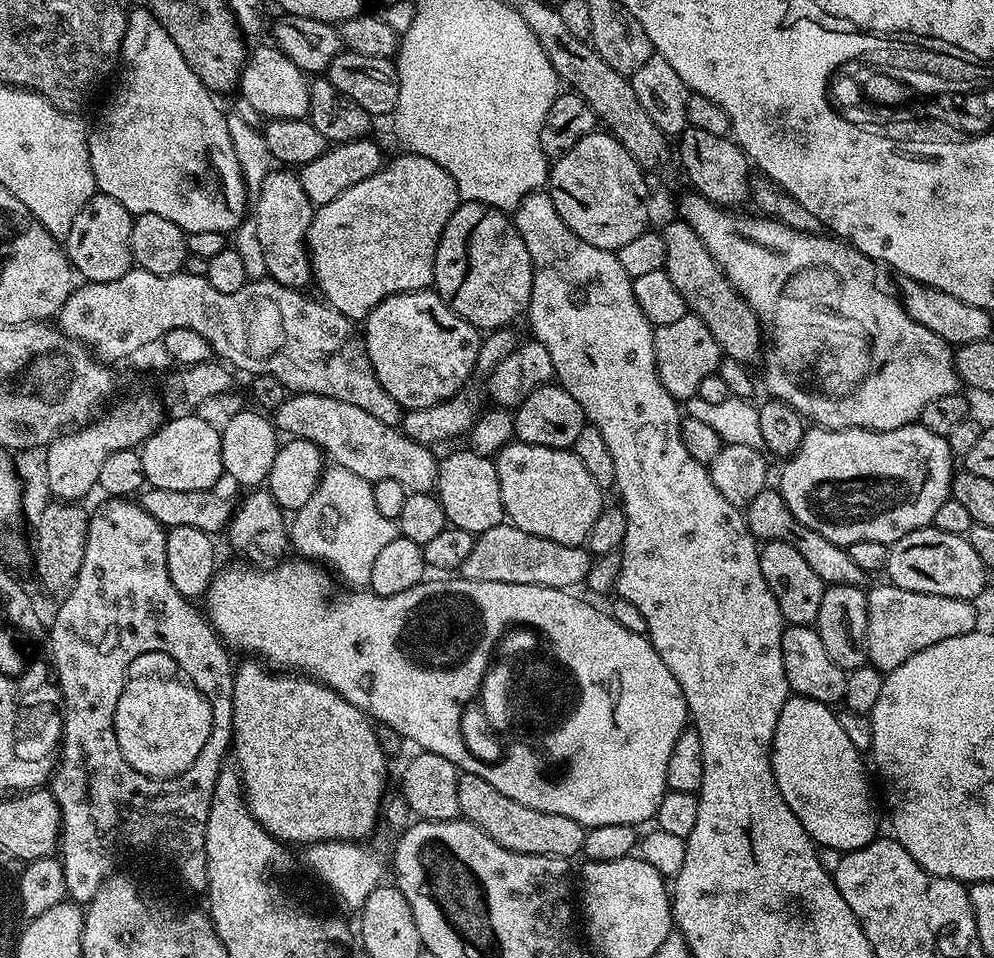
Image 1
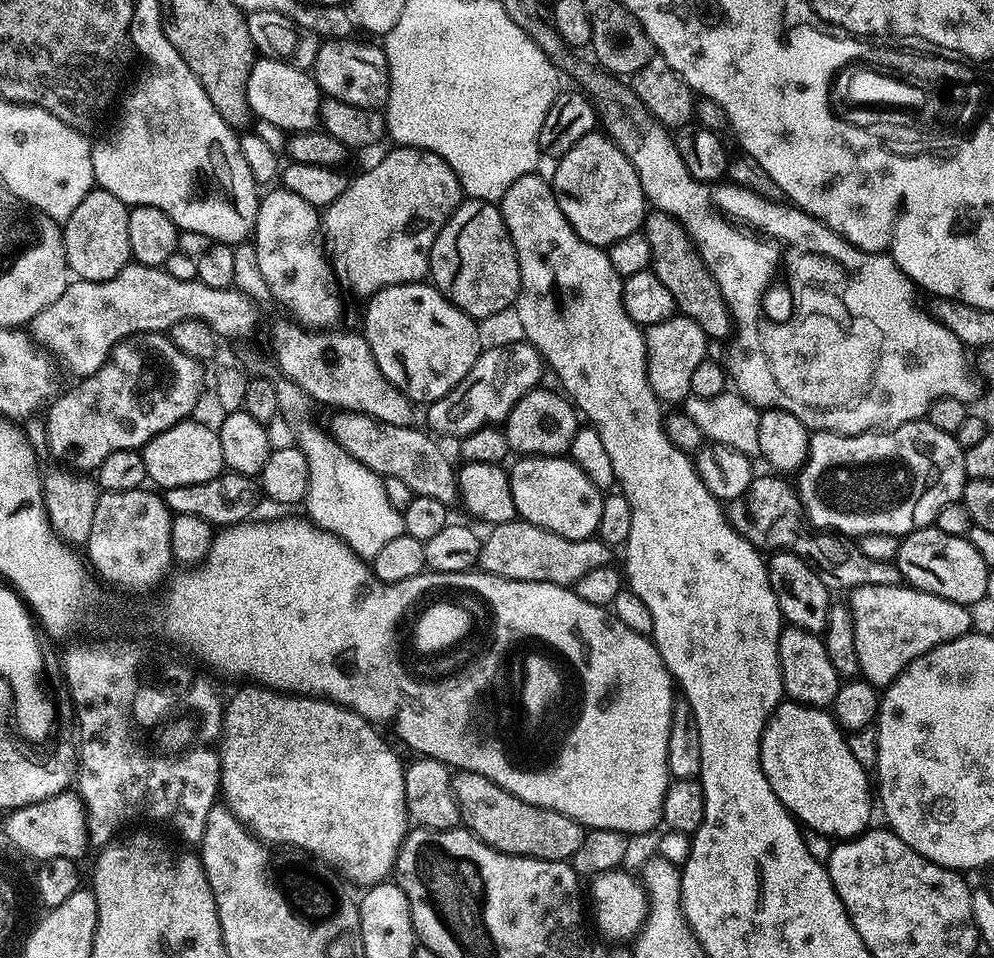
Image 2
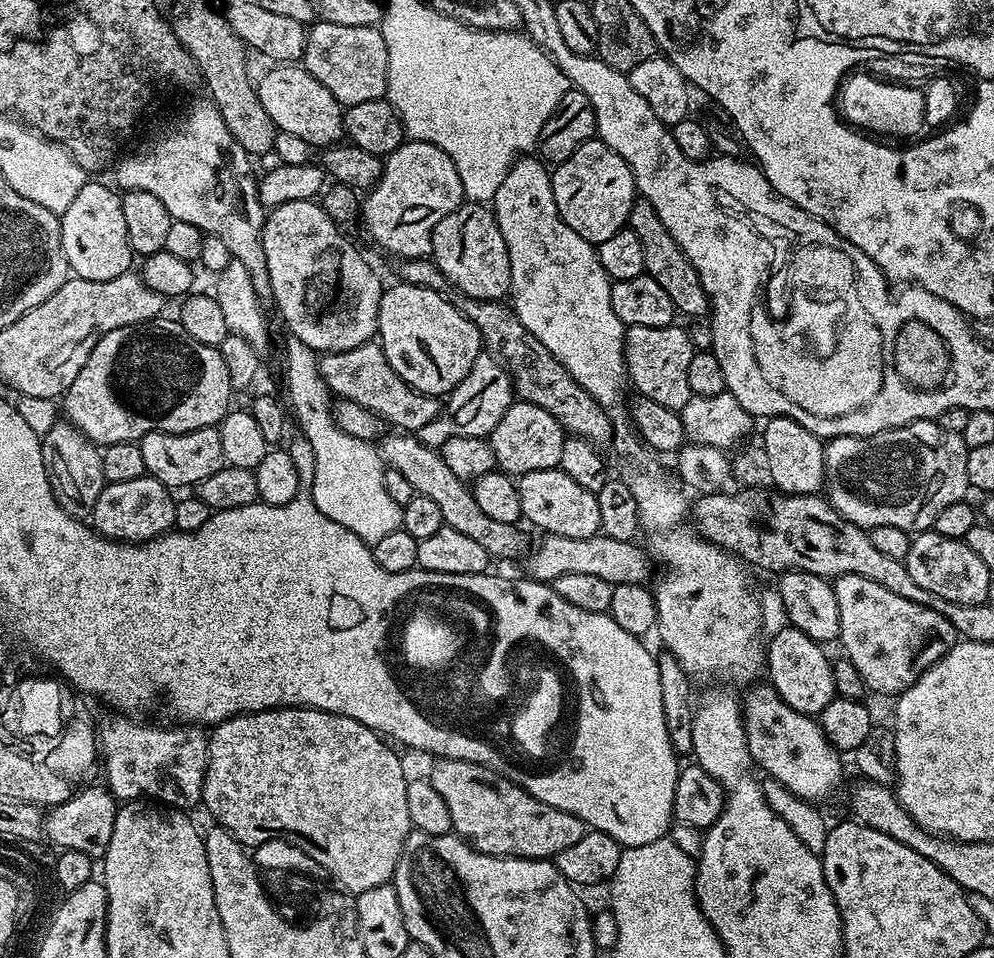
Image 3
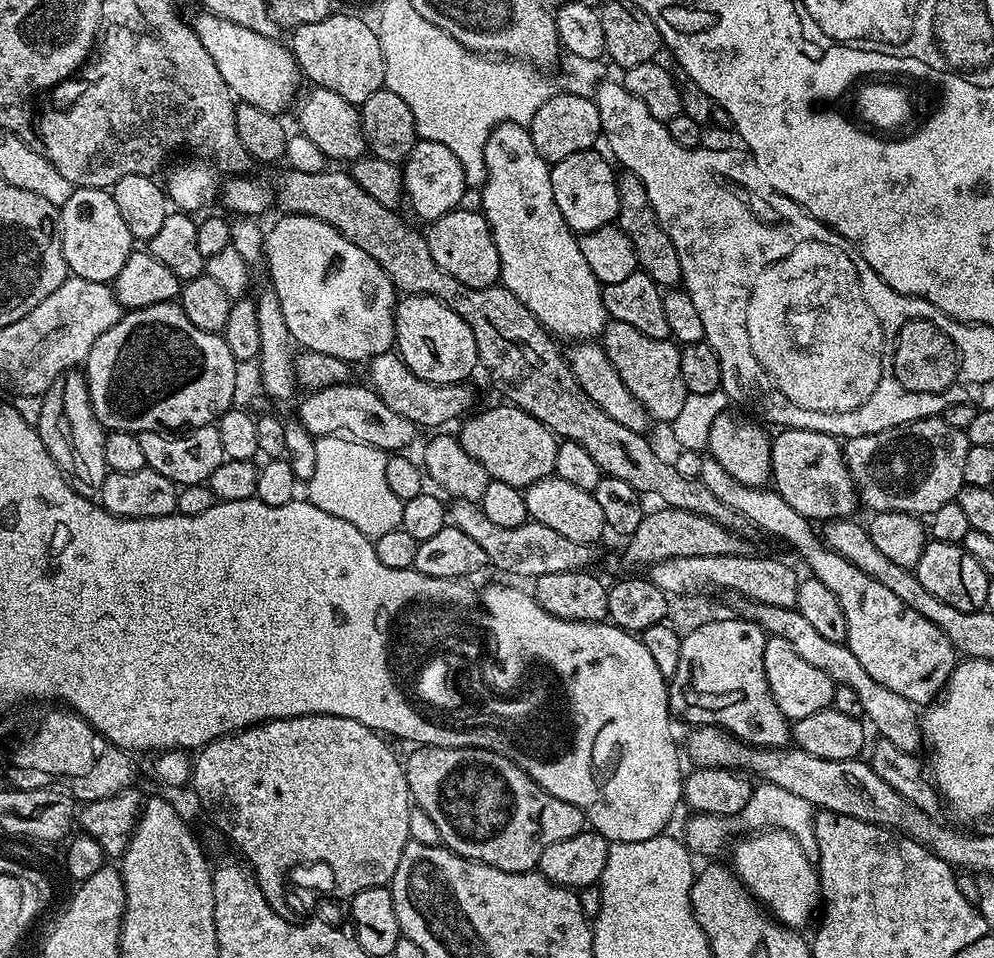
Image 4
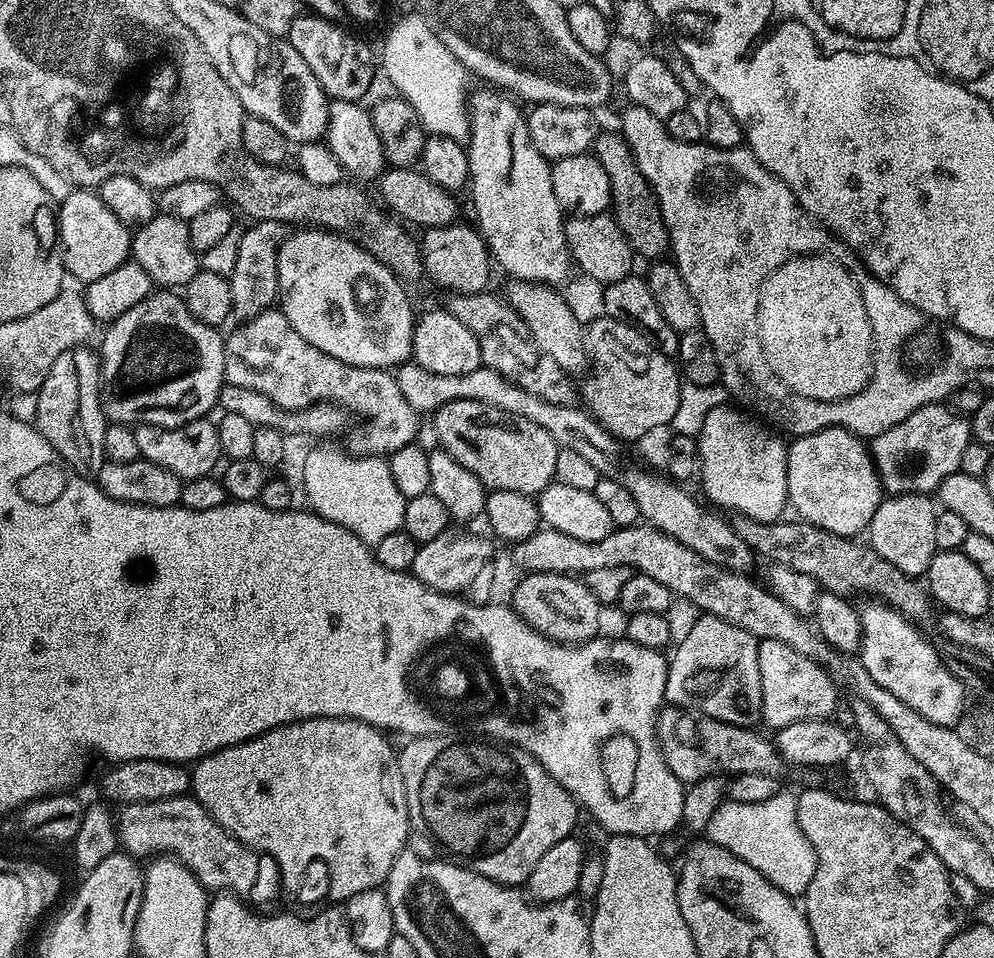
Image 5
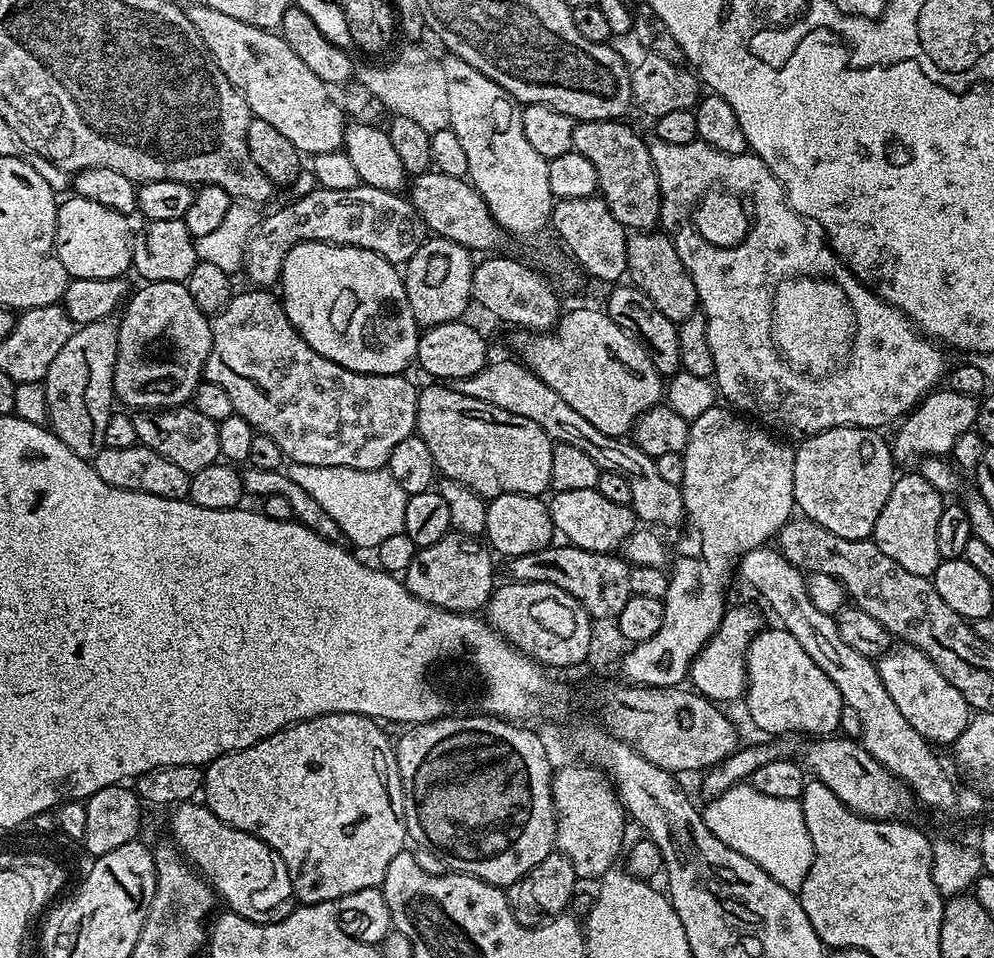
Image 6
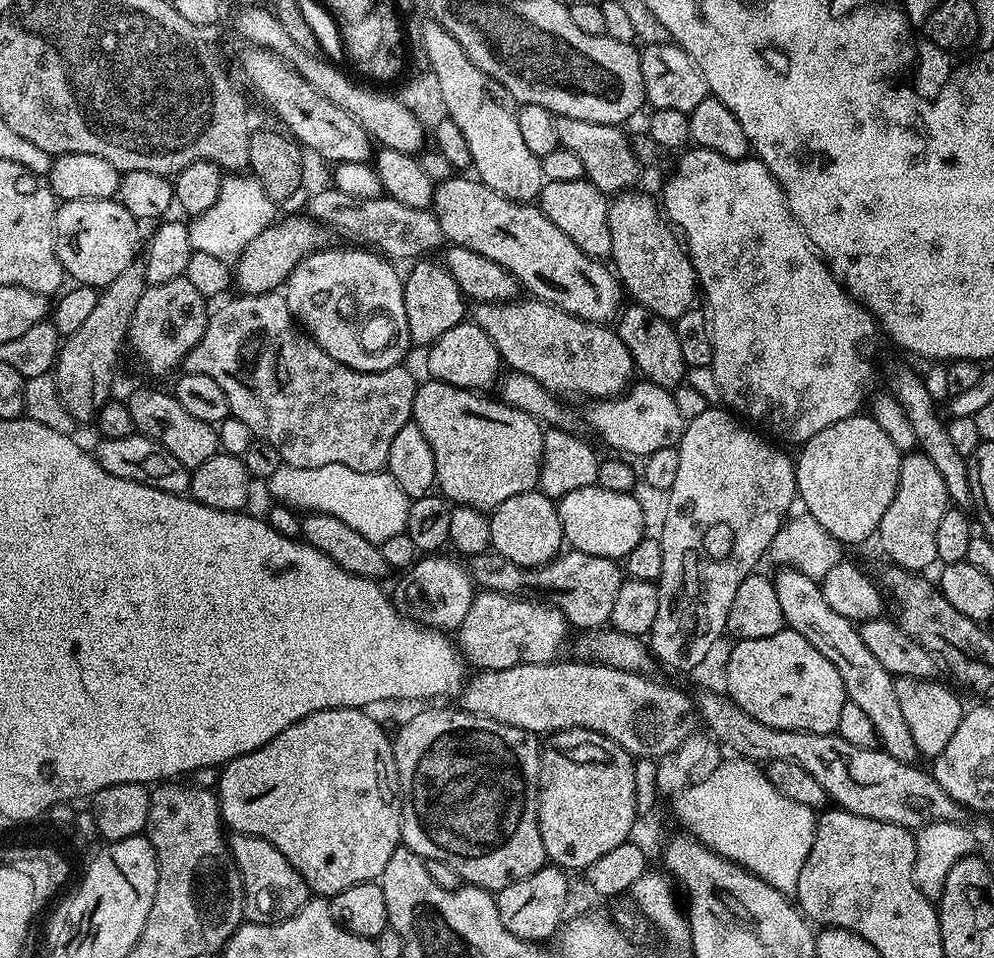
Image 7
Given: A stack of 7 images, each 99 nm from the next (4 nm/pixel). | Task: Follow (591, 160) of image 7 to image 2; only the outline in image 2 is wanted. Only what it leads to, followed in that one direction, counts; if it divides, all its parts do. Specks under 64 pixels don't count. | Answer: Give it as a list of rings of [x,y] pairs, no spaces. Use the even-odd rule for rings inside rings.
[[[655,210],[645,212],[642,231],[646,242],[650,242],[650,270],[658,282],[670,290],[677,313],[698,322],[698,326],[702,326],[704,333],[711,339],[727,341],[733,331],[732,318],[722,298],[722,290],[718,290],[718,282],[714,282],[710,270],[696,253],[688,231],[670,214]]]

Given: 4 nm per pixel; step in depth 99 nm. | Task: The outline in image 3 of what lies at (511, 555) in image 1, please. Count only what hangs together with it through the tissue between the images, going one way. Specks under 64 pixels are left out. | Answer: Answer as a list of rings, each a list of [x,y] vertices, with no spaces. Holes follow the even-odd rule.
[[[603,534],[570,538],[569,536],[543,537],[544,541],[536,549],[527,553],[523,561],[529,577],[541,582],[551,582],[562,578],[562,574],[594,574],[611,584],[645,583],[654,569],[654,561],[639,543],[619,540]],[[532,552],[532,553],[531,553]],[[528,560],[528,561],[527,561]]]

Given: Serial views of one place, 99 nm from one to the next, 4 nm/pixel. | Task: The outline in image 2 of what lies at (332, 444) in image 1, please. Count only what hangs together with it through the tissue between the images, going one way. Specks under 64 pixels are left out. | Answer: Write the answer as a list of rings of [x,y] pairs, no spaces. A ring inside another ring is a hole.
[[[337,411],[333,416],[336,417],[330,423],[332,435],[351,456],[358,458],[358,462],[382,477],[389,476],[406,482],[406,486],[410,486],[415,495],[438,498],[438,502],[449,506],[457,503],[457,469],[454,464],[452,468],[451,462],[444,457],[443,450],[435,444],[437,441],[427,431],[419,432],[416,426],[390,426],[357,412]]]

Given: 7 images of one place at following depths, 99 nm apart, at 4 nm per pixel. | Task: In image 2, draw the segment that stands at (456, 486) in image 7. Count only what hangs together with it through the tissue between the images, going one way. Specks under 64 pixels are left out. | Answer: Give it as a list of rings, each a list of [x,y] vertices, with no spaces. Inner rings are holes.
[[[537,386],[510,410],[502,424],[502,431],[513,453],[520,452],[521,457],[563,457],[567,453],[578,427],[578,412],[571,399],[556,392],[547,392],[544,386]]]

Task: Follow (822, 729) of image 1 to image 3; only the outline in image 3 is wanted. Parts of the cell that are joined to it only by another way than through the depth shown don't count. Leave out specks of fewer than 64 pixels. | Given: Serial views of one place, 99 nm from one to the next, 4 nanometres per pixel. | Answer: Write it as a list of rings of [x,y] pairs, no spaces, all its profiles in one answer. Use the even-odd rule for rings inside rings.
[[[771,686],[764,688],[752,688],[748,697],[743,697],[742,711],[744,713],[744,729],[746,730],[746,746],[752,755],[753,765],[765,773],[765,777],[776,780],[786,790],[790,790],[798,798],[809,802],[821,802],[828,800],[840,788],[844,780],[844,764],[841,753],[829,742],[819,723],[813,717],[802,714],[786,702],[782,702],[779,694]]]

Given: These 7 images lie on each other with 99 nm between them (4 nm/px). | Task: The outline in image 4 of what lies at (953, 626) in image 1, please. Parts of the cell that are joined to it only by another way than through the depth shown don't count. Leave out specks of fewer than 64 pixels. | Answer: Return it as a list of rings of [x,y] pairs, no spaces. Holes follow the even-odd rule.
[[[710,454],[701,459],[698,478],[706,490],[714,493],[718,502],[726,502],[730,510],[738,510],[738,514],[748,519],[753,529],[773,532],[778,539],[793,544],[804,555],[812,571],[809,573],[821,580],[834,598],[838,598],[848,627],[848,648],[854,650],[854,658],[862,662],[862,667],[873,676],[874,682],[882,682],[882,686],[894,690],[894,694],[902,694],[902,698],[917,706],[931,705],[943,693],[958,663],[958,653],[950,638],[946,638],[946,634],[942,634],[930,618],[922,618],[918,610],[906,606],[906,602],[902,602],[902,598],[895,596],[887,586],[882,586],[882,582],[874,582],[870,574],[858,570],[858,566],[821,541],[820,545],[815,534],[808,529],[811,528],[810,521],[798,514],[798,510],[794,510],[794,506],[790,506],[790,502],[786,502],[775,487],[748,488],[726,474],[726,470],[722,470]]]

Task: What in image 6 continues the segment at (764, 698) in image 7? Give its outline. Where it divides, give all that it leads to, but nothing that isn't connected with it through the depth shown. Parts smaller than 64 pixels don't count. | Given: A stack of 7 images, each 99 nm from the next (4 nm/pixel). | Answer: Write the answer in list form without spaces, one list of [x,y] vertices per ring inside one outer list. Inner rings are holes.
[[[773,626],[765,627],[757,632],[750,642],[746,654],[746,674],[748,687],[746,701],[748,700],[748,716],[766,734],[799,734],[798,732],[812,732],[813,737],[828,738],[839,729],[840,711],[844,708],[844,699],[838,694],[838,686],[826,678],[826,670],[802,650],[802,645],[794,639],[785,628]]]

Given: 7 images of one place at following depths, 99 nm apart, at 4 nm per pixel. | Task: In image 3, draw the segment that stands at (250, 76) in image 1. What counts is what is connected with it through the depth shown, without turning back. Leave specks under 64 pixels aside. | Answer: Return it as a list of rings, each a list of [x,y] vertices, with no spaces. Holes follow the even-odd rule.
[[[272,66],[269,68],[272,69],[261,80],[259,77],[256,92],[260,96],[262,106],[266,106],[266,114],[270,114],[270,118],[274,118],[279,131],[302,138],[302,142],[306,142],[316,150],[326,149],[345,139],[344,108],[336,101],[334,94],[330,94],[330,90],[326,90],[326,86],[322,86],[322,82],[318,82],[318,78],[314,78],[302,66]]]

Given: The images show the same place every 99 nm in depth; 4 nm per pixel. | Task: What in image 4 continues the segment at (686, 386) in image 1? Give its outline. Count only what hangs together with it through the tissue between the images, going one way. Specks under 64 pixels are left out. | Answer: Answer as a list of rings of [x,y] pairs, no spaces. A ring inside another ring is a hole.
[[[612,320],[605,323],[602,347],[610,362],[614,362],[614,370],[622,374],[622,382],[626,382],[630,394],[642,402],[653,421],[671,422],[676,419],[688,391],[682,382],[680,348],[671,339],[655,340],[642,334],[642,330],[634,330],[634,326],[626,326],[626,322]]]

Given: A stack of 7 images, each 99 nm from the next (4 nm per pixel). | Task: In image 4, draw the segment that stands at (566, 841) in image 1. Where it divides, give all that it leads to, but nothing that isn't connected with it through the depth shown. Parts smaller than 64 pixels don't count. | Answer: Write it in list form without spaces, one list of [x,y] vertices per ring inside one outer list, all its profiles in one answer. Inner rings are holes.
[[[417,747],[406,756],[404,773],[408,779],[410,800],[420,808],[434,826],[438,826],[440,844],[454,854],[507,872],[530,872],[539,865],[542,850],[554,842],[574,838],[585,831],[584,812],[570,802],[554,798],[534,778],[530,778],[510,758],[481,748]]]

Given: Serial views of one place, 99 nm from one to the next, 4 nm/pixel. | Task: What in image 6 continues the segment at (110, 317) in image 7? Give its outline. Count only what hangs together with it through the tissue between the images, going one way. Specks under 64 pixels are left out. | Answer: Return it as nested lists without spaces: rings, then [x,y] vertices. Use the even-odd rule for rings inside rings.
[[[112,318],[79,325],[73,331],[70,342],[66,342],[66,346],[58,350],[54,362],[50,362],[50,370],[42,381],[50,431],[86,461],[91,461],[104,447],[106,422],[114,411],[112,387],[119,333],[119,323]]]

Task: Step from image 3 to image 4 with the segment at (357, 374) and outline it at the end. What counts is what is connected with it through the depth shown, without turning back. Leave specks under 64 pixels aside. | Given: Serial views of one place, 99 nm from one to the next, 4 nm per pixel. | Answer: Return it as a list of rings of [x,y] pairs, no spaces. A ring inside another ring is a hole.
[[[389,350],[372,357],[367,368],[367,383],[384,400],[386,406],[390,406],[391,410],[400,414],[402,418],[409,419],[410,422],[419,425],[421,429],[443,429],[440,428],[443,424],[448,424],[451,420],[456,419],[459,421],[469,411],[467,408],[472,404],[472,392],[468,389],[467,383],[431,384],[426,382],[422,378],[418,378],[418,374],[414,374],[408,369],[406,362],[395,350]]]

